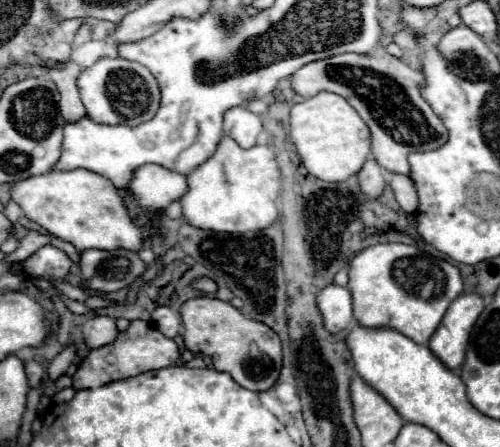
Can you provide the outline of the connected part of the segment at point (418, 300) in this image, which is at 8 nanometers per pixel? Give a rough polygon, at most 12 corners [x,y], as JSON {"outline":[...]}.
{"outline":[[382,243],[350,261],[360,327],[418,345],[462,293],[458,267]]}

